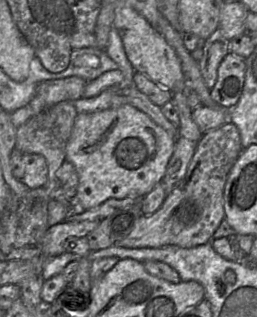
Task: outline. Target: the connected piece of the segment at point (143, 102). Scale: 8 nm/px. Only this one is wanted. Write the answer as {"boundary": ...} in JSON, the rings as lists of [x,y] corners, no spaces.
{"boundary":[[[117,86],[107,89],[92,98],[79,98],[72,102],[77,113],[90,113],[106,109],[115,109],[122,105],[132,105],[177,139],[178,127],[169,122],[161,112],[161,107],[138,90],[137,87]]]}

